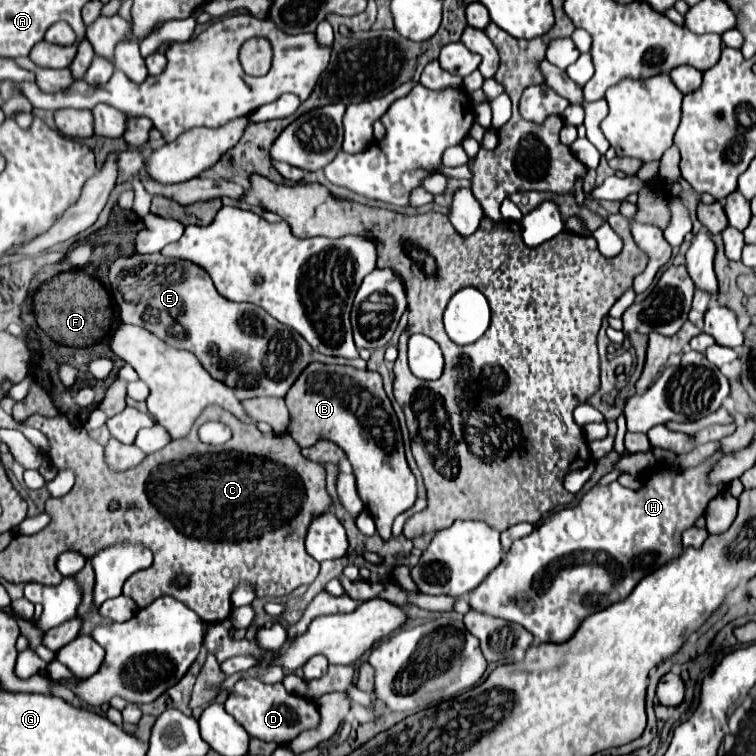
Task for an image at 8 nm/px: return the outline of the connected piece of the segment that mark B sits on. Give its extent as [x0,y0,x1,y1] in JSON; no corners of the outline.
[285,362,417,540]

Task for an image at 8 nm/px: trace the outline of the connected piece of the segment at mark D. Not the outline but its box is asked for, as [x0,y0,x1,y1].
[225,676,319,746]

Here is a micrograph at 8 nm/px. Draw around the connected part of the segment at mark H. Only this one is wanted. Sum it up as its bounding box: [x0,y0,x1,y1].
[469,454,723,642]

